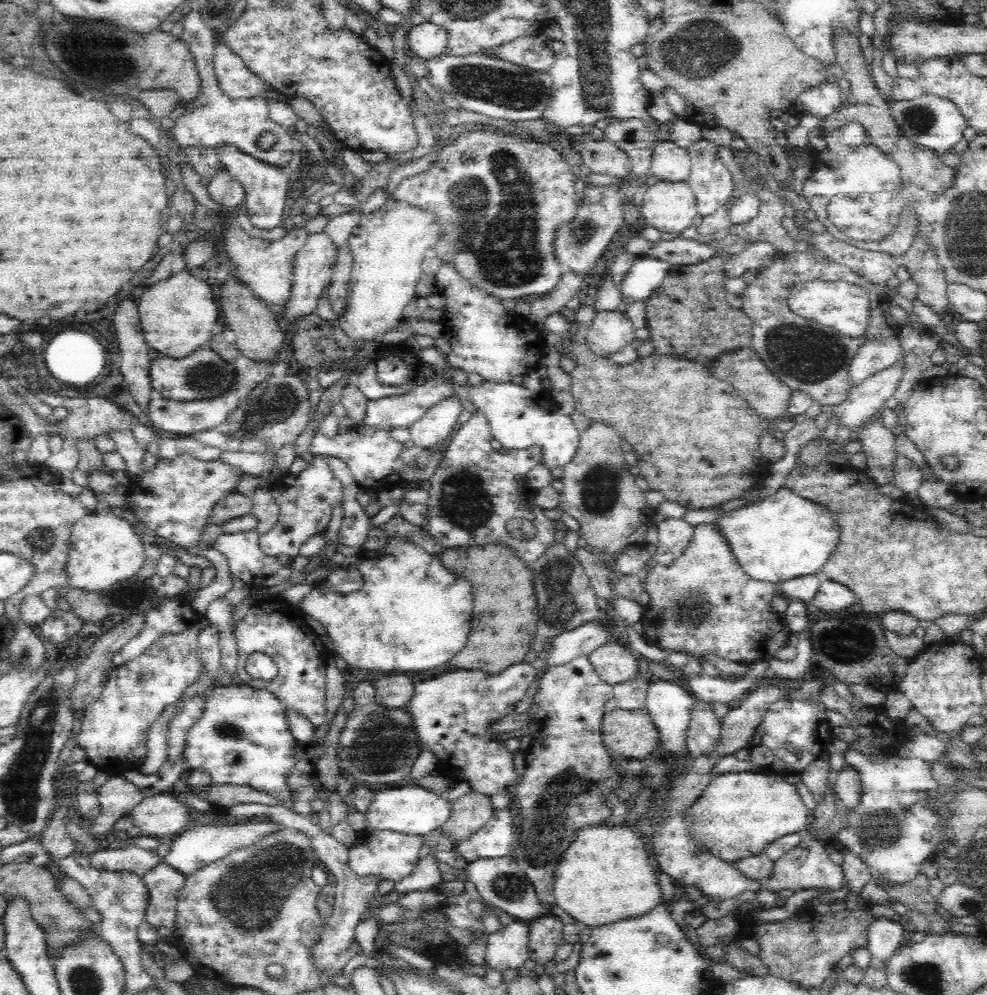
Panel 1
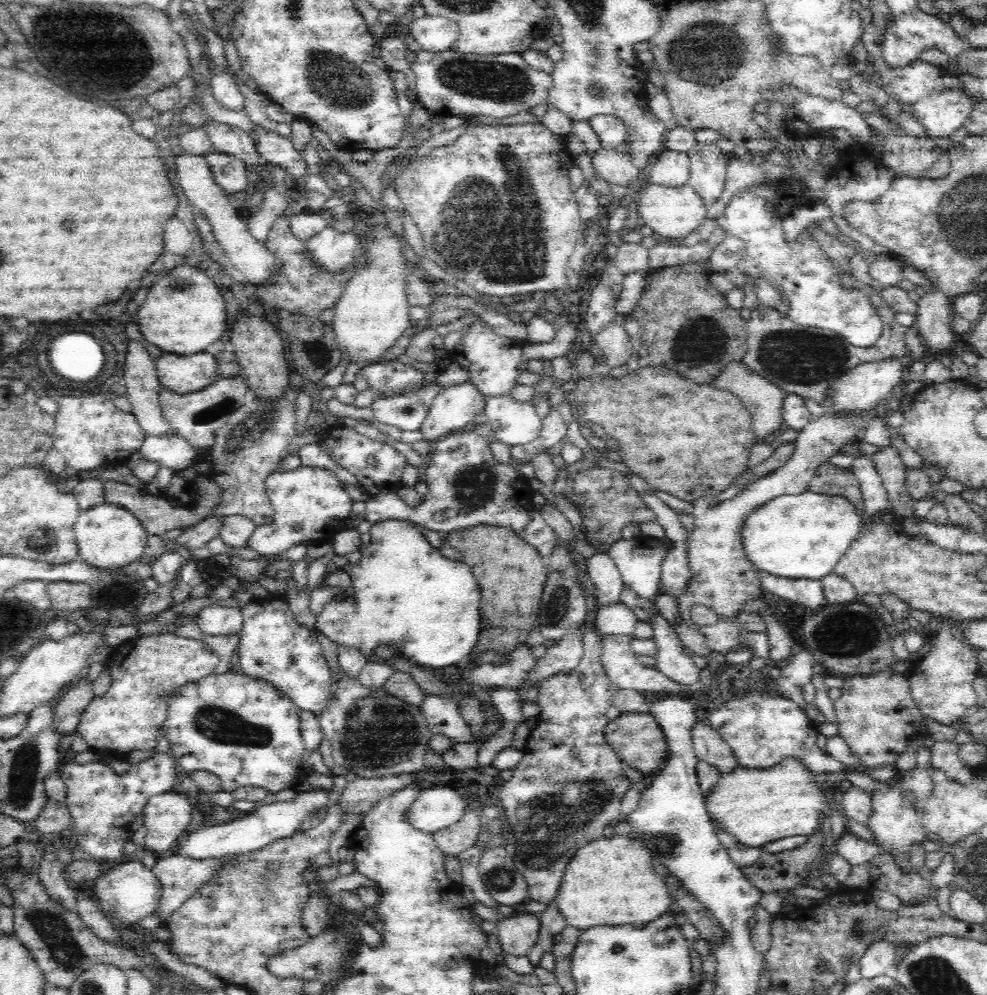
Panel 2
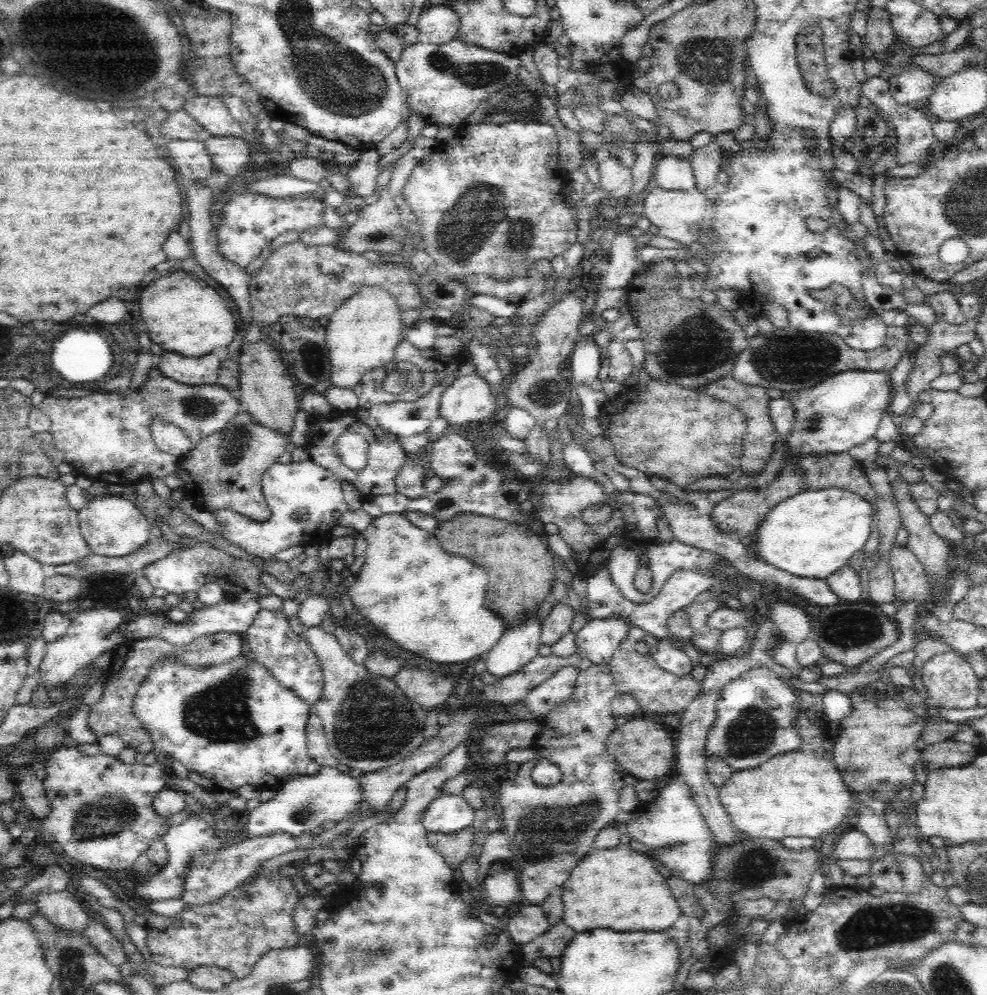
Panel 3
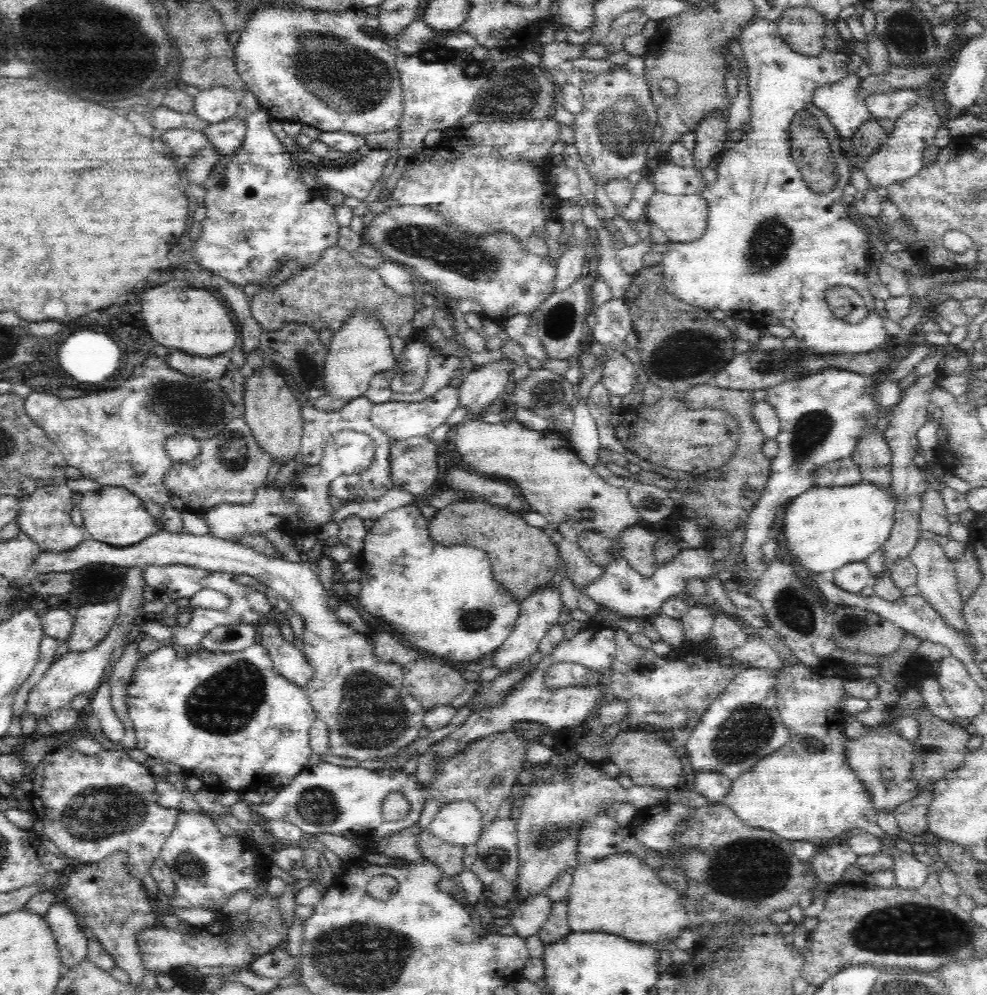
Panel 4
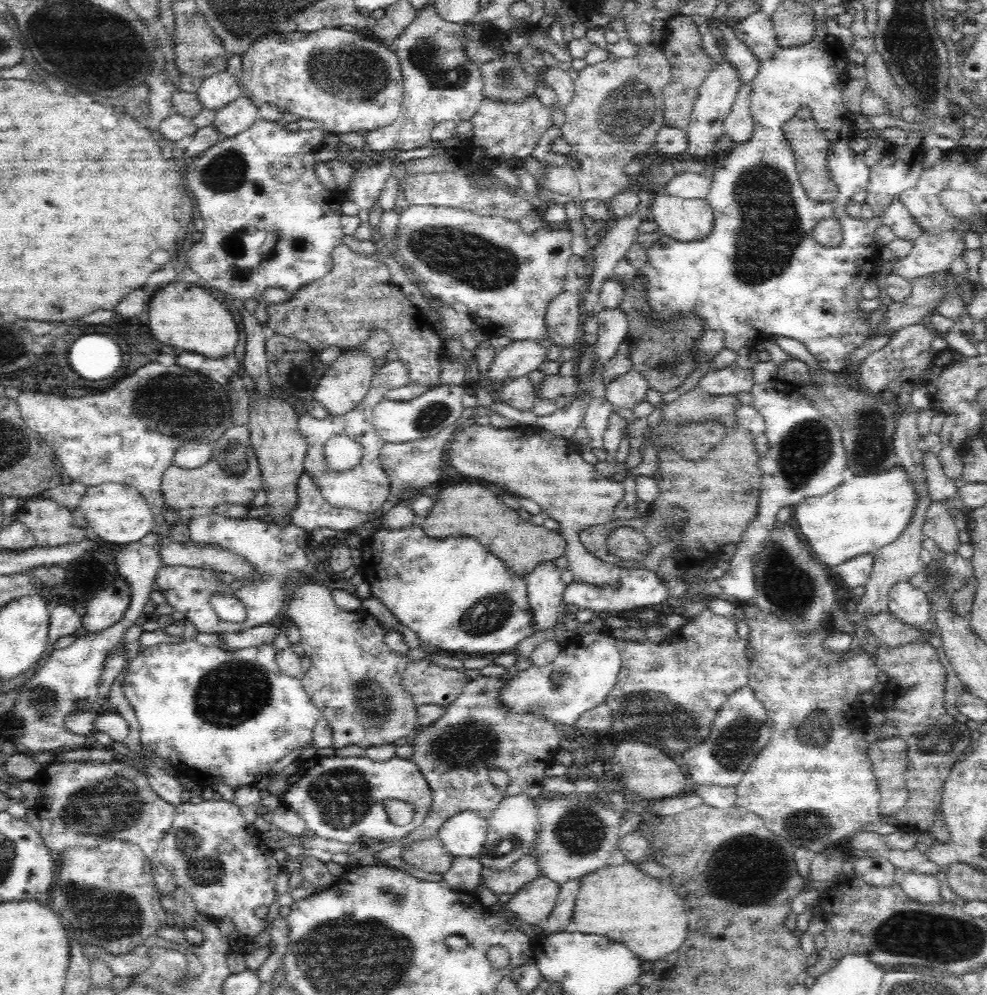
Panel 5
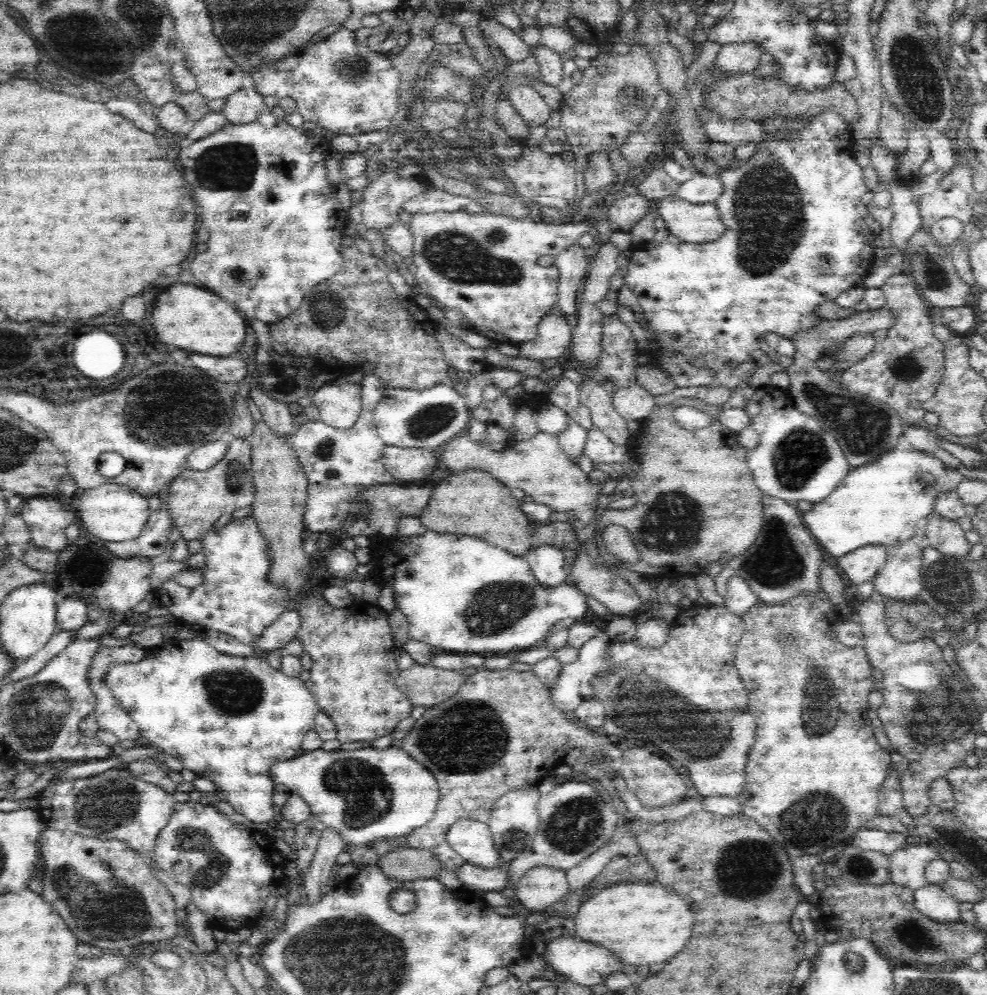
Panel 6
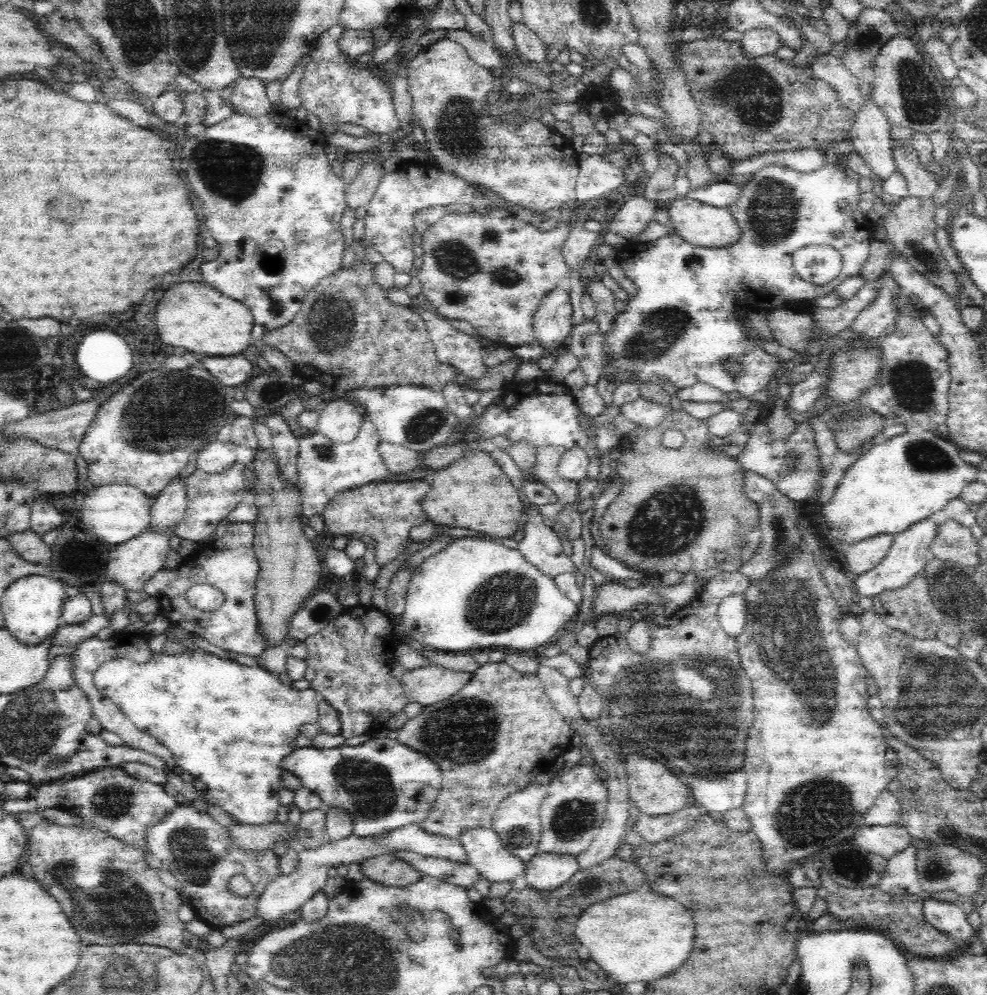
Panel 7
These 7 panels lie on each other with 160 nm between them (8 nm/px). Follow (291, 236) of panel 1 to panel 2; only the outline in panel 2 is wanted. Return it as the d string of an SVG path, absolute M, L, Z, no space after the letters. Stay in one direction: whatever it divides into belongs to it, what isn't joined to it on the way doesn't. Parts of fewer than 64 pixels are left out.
M183 150L181 154L173 155L176 176L178 177L178 188L176 190L186 193L193 208L205 212L206 217L210 219L215 240L217 240L222 252L226 252L238 279L241 281L246 278L252 286L264 284L264 280L268 280L270 276L274 276L274 272L278 272L278 259L274 257L274 253L268 251L264 243L254 239L250 231L244 227L244 222L239 216L238 210L234 206L232 207L233 199L216 184L210 165L204 156L188 154Z

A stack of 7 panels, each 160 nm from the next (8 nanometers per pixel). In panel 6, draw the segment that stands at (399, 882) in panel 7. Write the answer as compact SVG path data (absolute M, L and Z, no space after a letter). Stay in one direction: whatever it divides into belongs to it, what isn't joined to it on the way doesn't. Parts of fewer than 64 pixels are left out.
M412 848L380 854L376 865L386 877L398 882L432 878L442 867L432 851Z

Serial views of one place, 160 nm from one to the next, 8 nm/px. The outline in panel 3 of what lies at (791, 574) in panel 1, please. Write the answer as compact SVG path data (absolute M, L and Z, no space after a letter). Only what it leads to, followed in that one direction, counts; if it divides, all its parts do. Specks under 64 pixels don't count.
M849 489L803 491L782 500L759 523L750 550L763 562L796 576L824 580L862 553L876 526L876 508Z

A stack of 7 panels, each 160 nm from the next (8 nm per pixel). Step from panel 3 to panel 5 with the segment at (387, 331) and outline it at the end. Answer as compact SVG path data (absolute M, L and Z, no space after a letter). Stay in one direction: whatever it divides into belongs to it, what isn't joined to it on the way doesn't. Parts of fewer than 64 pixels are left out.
M360 346L358 349L346 349L346 354L341 354L333 365L328 366L329 369L314 388L311 400L322 404L330 417L344 417L350 414L368 392L378 363L379 361L374 361L362 352Z

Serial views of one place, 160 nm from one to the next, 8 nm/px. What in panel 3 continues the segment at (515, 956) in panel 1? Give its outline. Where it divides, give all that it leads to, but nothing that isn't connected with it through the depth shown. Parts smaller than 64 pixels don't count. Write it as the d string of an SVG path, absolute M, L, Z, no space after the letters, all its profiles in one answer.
M524 904L505 929L514 943L524 946L530 940L542 936L550 926L541 906Z

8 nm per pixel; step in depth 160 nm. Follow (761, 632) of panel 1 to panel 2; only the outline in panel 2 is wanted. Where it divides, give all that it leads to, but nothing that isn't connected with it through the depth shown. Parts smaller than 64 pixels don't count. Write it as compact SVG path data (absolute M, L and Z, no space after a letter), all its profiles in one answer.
M822 414L820 417L812 417L806 428L799 434L794 445L796 452L784 466L761 477L756 482L744 486L741 492L730 498L709 507L703 514L692 518L692 530L687 538L687 556L693 579L688 585L686 592L677 598L681 620L686 626L697 630L706 641L706 647L710 652L719 652L725 655L732 650L740 639L740 628L732 621L722 620L714 626L700 627L692 618L691 610L700 605L710 609L718 616L736 616L742 604L746 600L756 599L760 592L760 583L756 577L753 565L747 560L742 542L742 531L745 526L745 518L757 508L770 503L770 500L780 496L790 496L798 493L810 492L810 484L820 464L826 463L832 456L838 455L841 446L855 441L859 433L864 431L856 417L833 416L833 414Z

